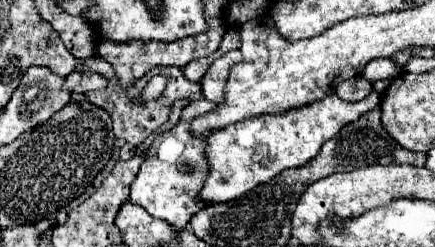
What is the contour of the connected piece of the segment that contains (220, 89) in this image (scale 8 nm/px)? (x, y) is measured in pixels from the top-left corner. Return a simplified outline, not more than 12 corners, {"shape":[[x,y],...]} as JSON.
{"shape":[[233,50],[215,60],[201,80],[205,100],[225,98],[229,72],[241,60]]}

